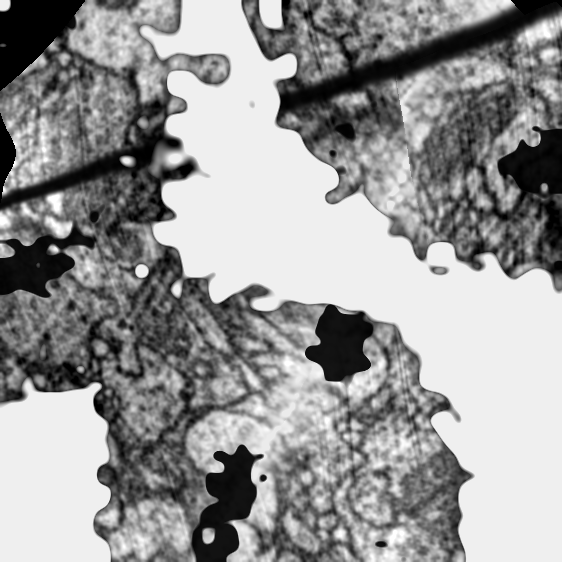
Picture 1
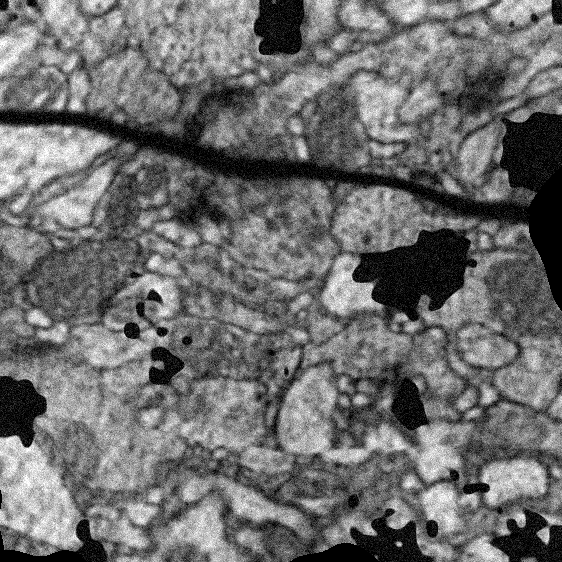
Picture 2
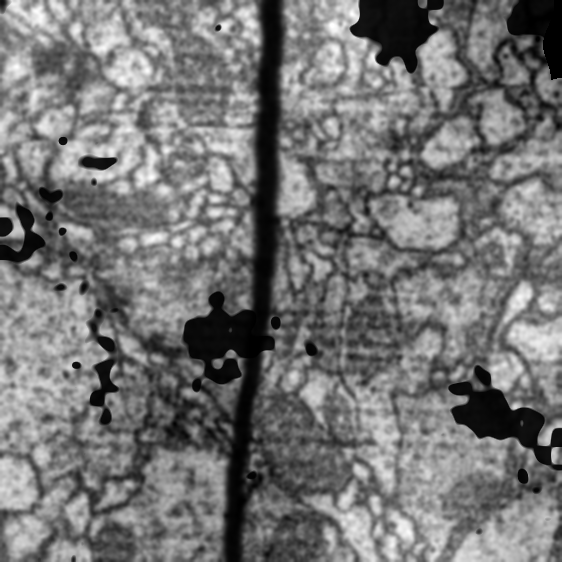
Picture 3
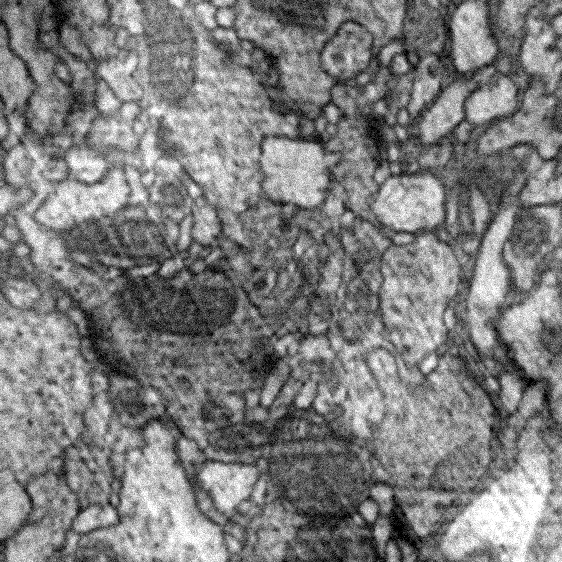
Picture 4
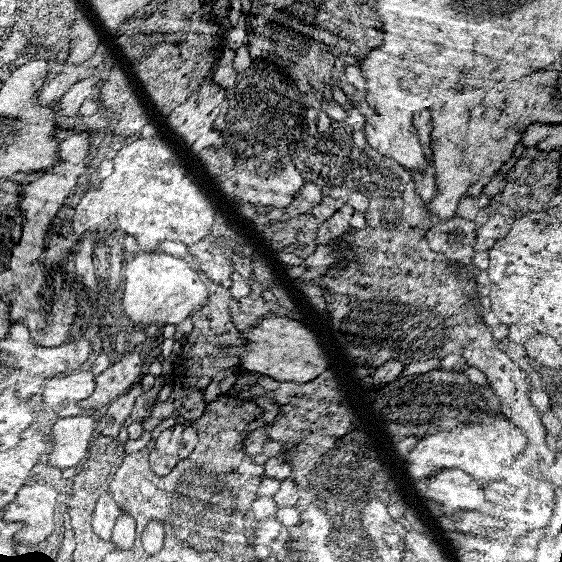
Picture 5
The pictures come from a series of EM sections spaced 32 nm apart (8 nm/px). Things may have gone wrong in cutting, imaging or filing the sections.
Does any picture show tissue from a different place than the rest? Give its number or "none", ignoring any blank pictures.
none

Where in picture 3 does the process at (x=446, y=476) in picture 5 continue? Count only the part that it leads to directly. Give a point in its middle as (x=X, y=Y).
(x=57, y=124)

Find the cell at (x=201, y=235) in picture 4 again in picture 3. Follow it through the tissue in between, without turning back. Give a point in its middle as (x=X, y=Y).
(x=223, y=181)

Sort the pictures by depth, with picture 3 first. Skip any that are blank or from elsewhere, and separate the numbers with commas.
3, 1, 2, 5, 4

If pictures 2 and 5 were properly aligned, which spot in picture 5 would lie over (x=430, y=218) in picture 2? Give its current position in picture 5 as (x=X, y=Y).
(x=337, y=435)

